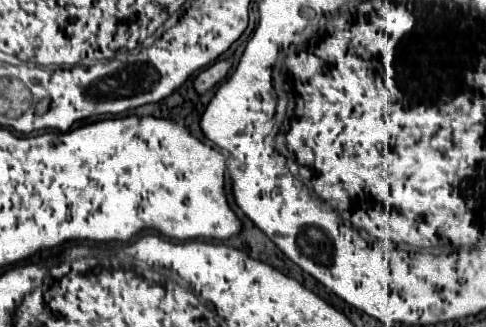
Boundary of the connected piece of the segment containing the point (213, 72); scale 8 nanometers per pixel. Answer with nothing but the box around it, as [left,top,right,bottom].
[195,60,231,94]

